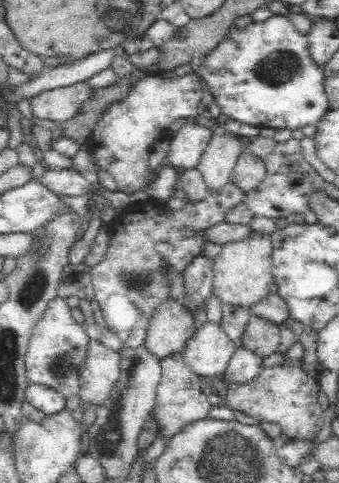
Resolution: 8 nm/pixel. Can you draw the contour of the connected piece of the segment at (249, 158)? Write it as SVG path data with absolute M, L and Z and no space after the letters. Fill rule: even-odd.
M246 145L240 150L238 160L231 174L231 181L248 192L248 190L252 190L260 184L265 172L264 159L251 150L247 150Z

